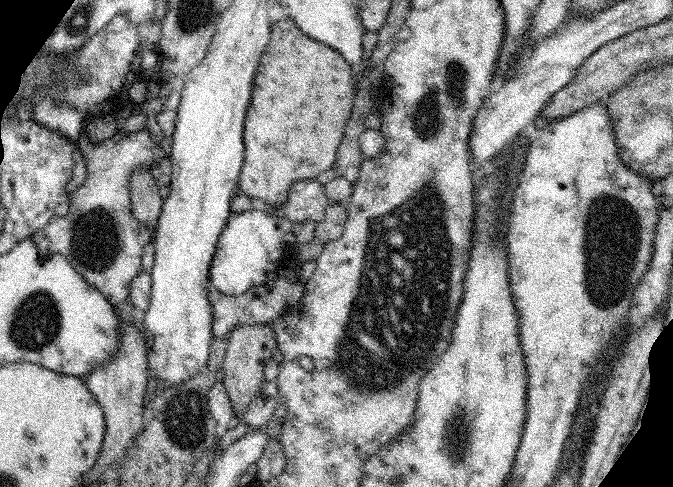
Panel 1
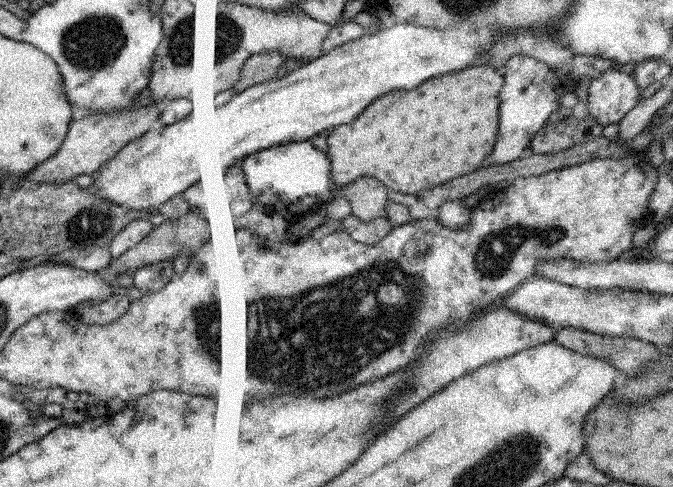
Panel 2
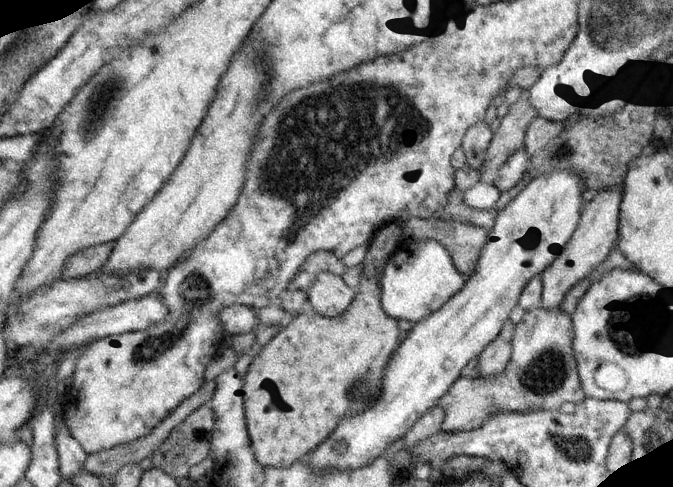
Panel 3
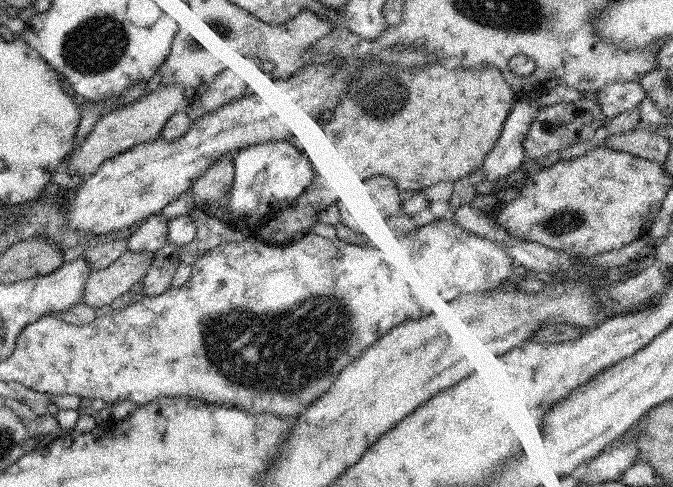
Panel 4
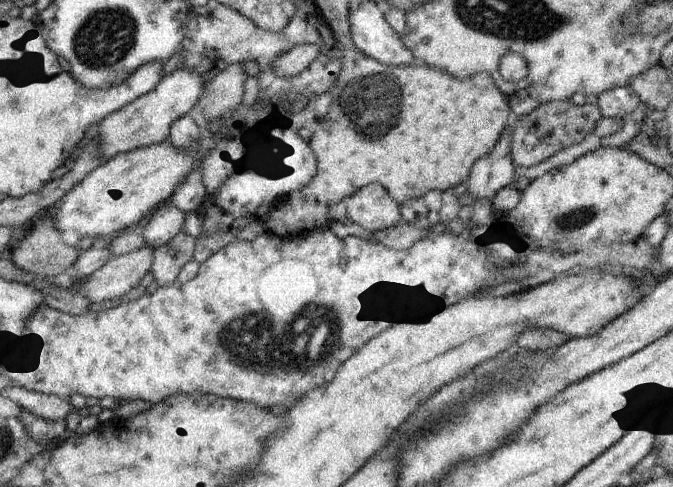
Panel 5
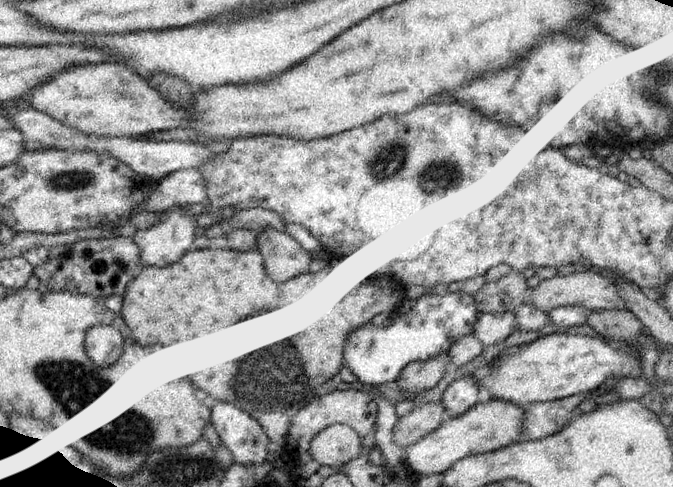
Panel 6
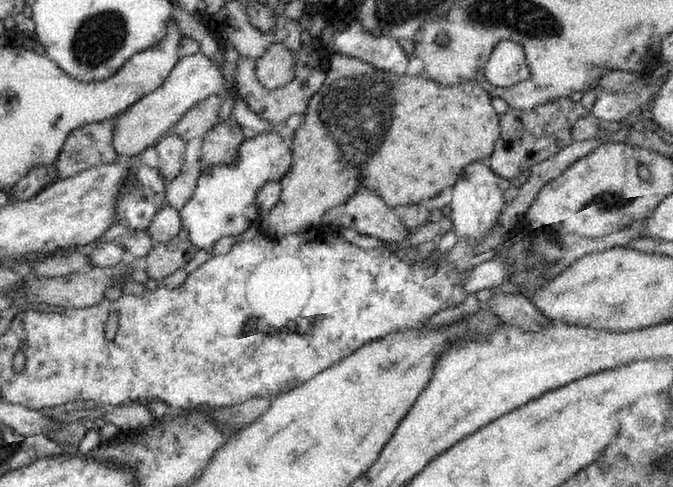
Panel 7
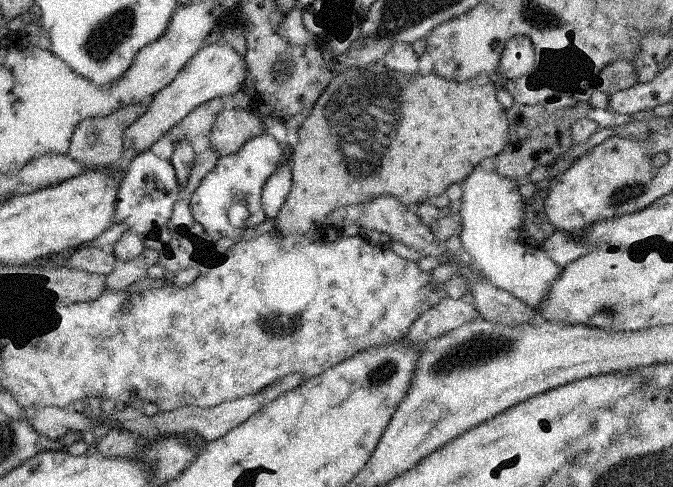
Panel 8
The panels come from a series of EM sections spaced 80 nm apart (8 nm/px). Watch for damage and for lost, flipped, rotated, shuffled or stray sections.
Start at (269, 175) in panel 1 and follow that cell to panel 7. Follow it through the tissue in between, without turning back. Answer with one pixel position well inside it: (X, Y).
(408, 139)

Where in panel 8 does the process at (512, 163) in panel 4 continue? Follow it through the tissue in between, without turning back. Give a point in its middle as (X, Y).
(493, 233)

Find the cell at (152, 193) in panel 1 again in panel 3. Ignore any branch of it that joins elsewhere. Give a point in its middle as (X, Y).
(492, 359)

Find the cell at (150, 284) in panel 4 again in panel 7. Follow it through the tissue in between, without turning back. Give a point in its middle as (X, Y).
(165, 259)

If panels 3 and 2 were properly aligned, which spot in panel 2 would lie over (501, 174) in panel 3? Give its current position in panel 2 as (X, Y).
(147, 234)

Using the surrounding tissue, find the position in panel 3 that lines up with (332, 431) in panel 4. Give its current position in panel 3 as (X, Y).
(249, 93)

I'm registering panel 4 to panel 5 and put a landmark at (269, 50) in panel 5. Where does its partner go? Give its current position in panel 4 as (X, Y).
(274, 46)

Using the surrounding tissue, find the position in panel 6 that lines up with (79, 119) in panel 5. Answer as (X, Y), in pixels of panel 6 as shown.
(550, 450)

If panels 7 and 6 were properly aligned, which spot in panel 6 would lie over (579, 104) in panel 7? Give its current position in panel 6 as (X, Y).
(40, 283)

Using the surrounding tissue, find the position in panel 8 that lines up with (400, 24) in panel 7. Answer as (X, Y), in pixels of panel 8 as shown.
(409, 20)

